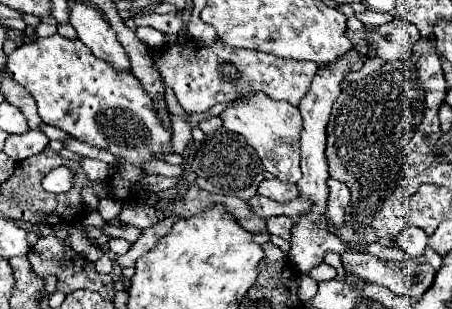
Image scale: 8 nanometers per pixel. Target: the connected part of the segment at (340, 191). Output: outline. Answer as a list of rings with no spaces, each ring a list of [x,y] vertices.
[[[327,179],[327,185],[331,189],[329,201],[327,201],[327,223],[329,227],[343,227],[345,223],[345,207],[349,205],[349,189],[345,183],[337,179]]]

